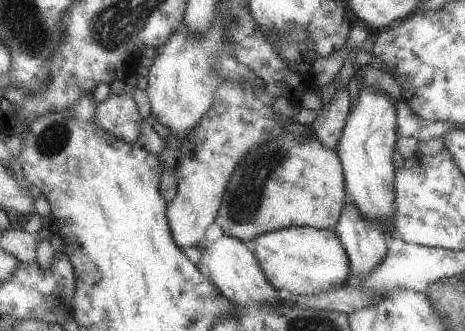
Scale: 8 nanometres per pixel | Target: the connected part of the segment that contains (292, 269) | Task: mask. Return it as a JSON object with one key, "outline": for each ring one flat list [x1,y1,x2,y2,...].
{"outline":[[290,226,269,231,253,239,253,252,267,282,278,292,287,291,297,296,318,295,336,291,346,282,350,270,344,248,332,229]]}

